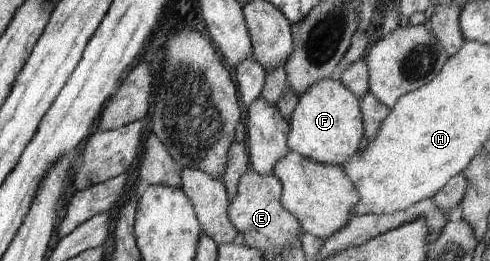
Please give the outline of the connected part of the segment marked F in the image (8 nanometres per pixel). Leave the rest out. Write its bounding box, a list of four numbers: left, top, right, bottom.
[288,79,364,165]

